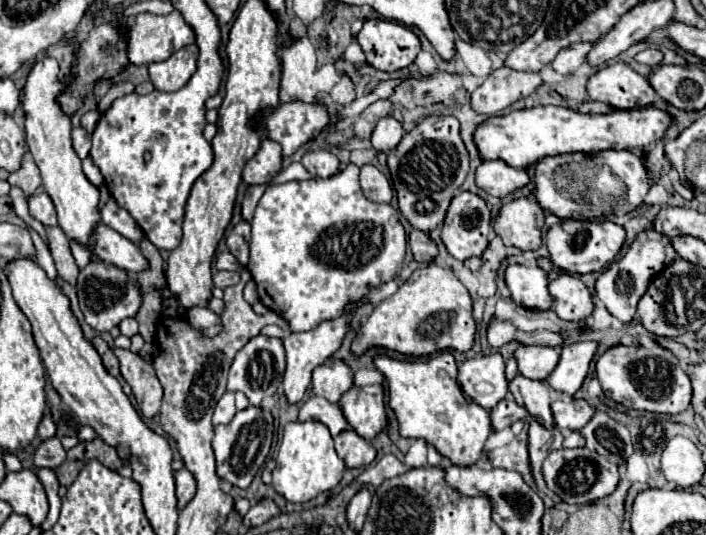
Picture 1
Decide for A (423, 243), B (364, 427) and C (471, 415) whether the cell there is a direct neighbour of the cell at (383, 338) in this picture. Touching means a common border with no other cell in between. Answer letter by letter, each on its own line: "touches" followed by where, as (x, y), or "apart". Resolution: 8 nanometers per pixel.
A: touches (425, 263)
B: apart
C: touches (431, 354)

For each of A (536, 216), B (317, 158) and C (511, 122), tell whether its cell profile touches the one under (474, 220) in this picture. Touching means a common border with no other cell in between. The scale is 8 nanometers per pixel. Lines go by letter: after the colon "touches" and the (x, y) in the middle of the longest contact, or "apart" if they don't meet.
A: touches (492, 225)
B: apart
C: apart

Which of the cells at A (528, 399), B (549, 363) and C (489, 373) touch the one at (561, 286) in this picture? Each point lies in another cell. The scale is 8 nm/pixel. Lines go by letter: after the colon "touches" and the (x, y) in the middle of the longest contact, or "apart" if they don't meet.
A: apart
B: apart
C: apart

